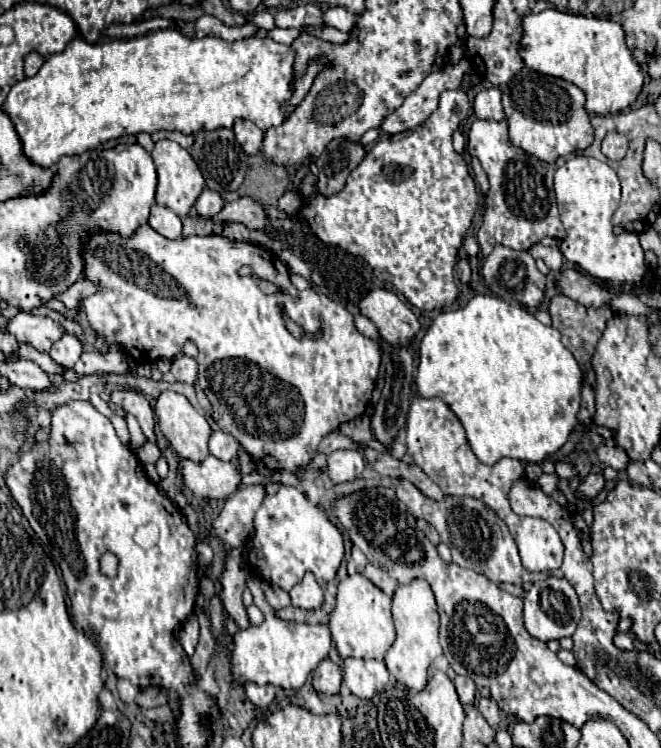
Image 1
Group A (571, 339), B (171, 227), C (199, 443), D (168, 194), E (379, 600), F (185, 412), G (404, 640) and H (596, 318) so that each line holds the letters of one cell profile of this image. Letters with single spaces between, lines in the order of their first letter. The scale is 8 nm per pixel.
A H
B
C F
D
E
G

